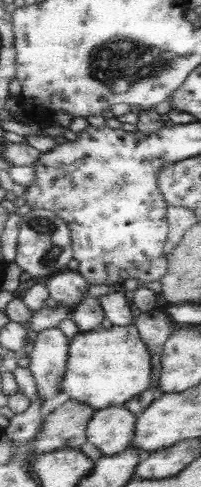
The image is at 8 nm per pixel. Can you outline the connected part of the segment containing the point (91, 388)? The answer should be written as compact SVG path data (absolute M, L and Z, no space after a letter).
M136 324L128 326L112 325L109 329L99 328L94 331L83 331L71 340L69 348L68 370L62 379L61 390L72 400L85 402L98 409L125 405L138 394L152 388L152 352L142 340Z

